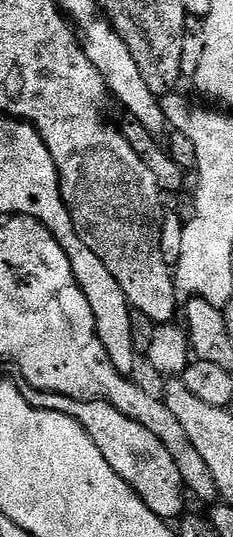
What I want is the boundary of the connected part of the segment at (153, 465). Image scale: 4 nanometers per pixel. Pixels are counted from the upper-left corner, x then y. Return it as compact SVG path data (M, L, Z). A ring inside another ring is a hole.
M33 389L27 391L26 397L28 403L39 410L57 410L82 424L90 440L98 444L98 452L106 456L106 464L110 464L110 468L114 468L114 472L122 476L122 480L126 480L130 488L134 488L134 492L144 501L146 508L150 508L150 512L165 520L179 519L185 513L186 491L182 476L178 472L178 464L174 464L174 456L166 452L162 440L158 440L154 432L142 428L142 424L130 420L130 416L118 412L118 408L103 400L79 402L64 394L47 395L43 390Z

